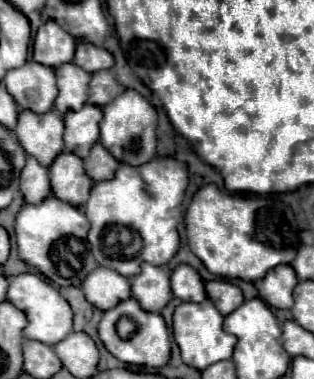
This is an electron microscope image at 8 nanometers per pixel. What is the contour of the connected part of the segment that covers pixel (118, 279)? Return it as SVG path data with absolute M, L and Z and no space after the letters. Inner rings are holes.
M98 266L82 282L82 292L90 304L100 310L110 310L118 302L130 298L130 282L122 274Z

